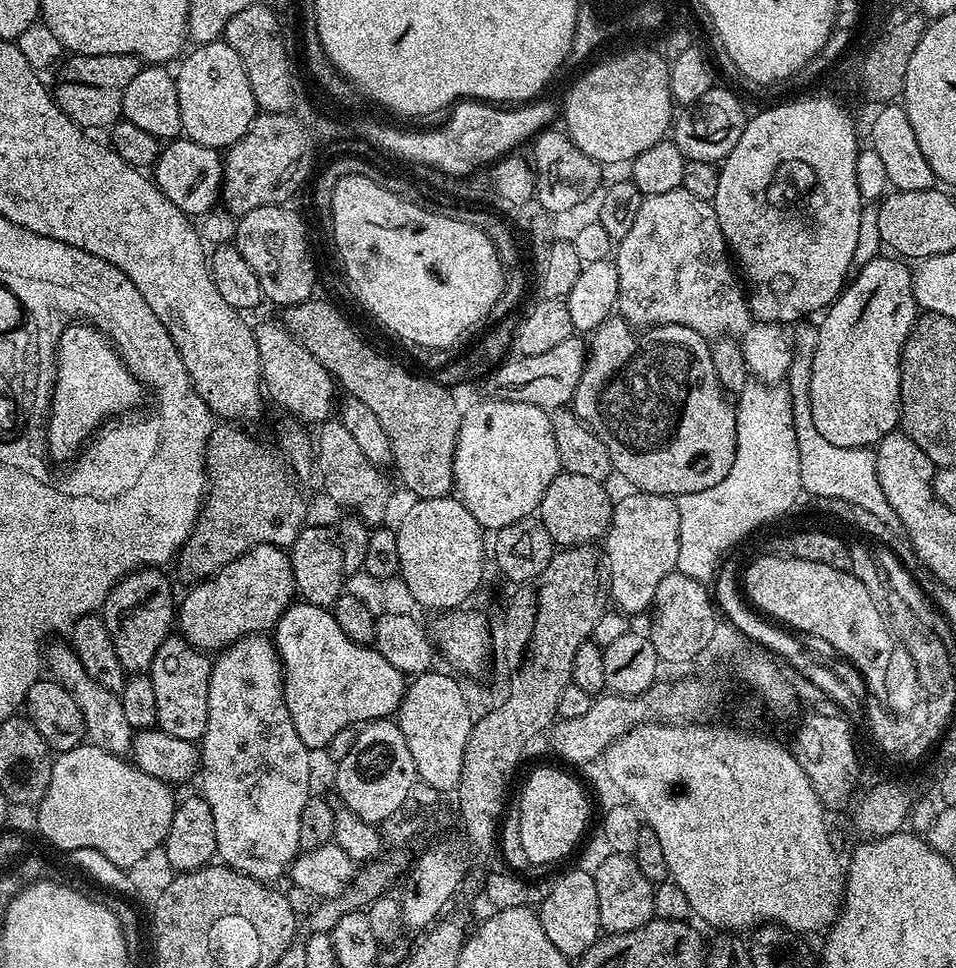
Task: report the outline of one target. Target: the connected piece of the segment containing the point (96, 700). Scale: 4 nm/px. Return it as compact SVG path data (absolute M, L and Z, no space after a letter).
M49 643L46 648L47 675L64 686L74 696L74 702L78 702L84 715L84 734L87 743L98 746L115 756L127 757L132 751L134 730L130 722L126 722L126 713L122 711L119 695L106 690L106 686L94 682L94 678L86 674L82 662L78 662L78 654L72 649L71 643L51 644Z

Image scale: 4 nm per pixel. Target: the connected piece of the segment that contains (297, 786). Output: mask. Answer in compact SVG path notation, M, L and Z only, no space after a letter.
M267 635L244 636L228 645L212 660L210 674L210 698L208 699L208 717L202 747L200 748L200 780L199 791L206 802L210 802L210 810L214 813L214 838L216 839L216 856L228 867L238 870L242 875L255 880L276 882L280 875L287 873L292 867L293 860L301 851L300 831L302 830L302 810L306 810L306 802L313 795L312 788L312 756L313 753L298 738L298 730L294 730L294 722L288 717L284 701L284 670L280 667L280 656L276 645Z

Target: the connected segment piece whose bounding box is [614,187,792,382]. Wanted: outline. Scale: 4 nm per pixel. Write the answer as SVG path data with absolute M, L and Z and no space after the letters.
M684 187L666 194L645 196L638 210L638 218L634 218L633 228L628 231L626 238L615 245L614 263L618 270L616 307L619 315L633 328L643 330L657 324L681 324L705 338L733 337L739 341L749 373L757 381L780 382L785 379L783 376L792 364L789 329L782 324L757 320L748 309L745 289L738 279L737 269L730 259L728 243L724 240L716 211L709 201L694 198L694 194L687 192Z

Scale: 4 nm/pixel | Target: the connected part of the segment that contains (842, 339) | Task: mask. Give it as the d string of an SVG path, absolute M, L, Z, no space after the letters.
M880 254L868 264L859 265L851 282L823 313L824 321L816 336L812 373L806 387L814 426L818 434L822 434L826 442L834 442L834 446L875 446L886 434L897 431L900 422L900 355L904 352L910 330L916 324L918 305L912 289L913 269L903 259L886 255Z

